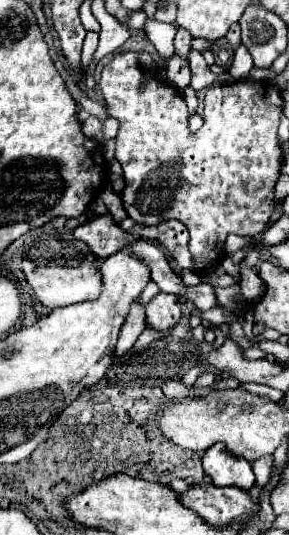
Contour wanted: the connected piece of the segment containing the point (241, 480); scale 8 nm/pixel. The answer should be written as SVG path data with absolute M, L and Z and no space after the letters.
M215 443L203 455L203 471L213 479L217 487L239 487L249 491L255 485L251 463L231 455L223 443Z

